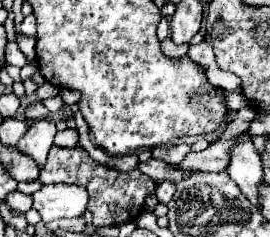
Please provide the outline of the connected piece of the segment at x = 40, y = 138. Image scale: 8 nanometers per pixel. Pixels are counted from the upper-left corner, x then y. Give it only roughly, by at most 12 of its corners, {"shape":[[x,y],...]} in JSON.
{"shape":[[42,119],[18,141],[20,153],[38,167],[46,163],[54,135],[54,121]]}

